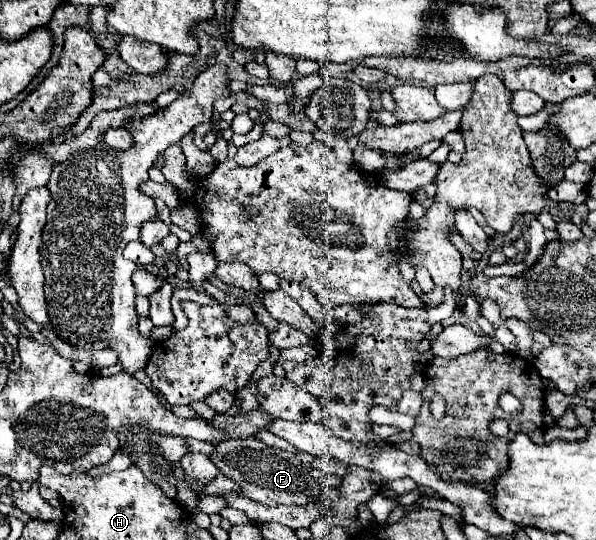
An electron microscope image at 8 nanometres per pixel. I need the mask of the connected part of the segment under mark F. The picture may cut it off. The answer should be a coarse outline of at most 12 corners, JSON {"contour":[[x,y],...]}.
{"contour":[[259,439],[215,445],[213,465],[259,503],[305,505],[319,483]]}

